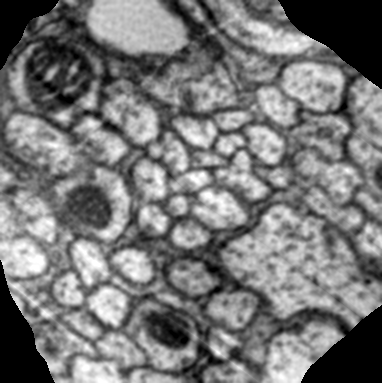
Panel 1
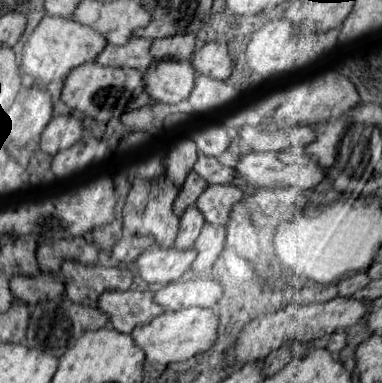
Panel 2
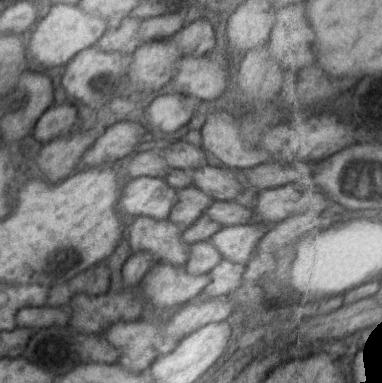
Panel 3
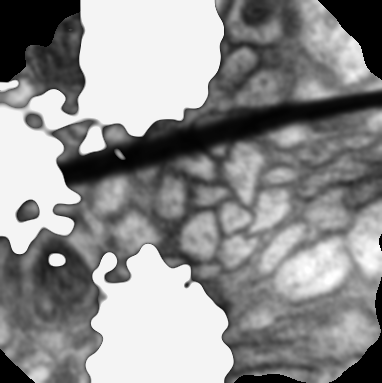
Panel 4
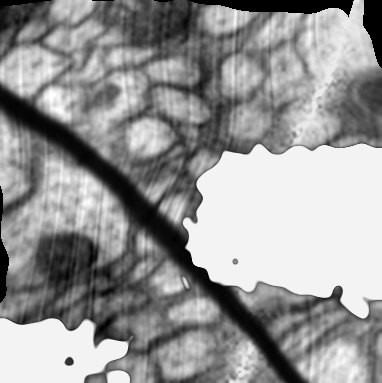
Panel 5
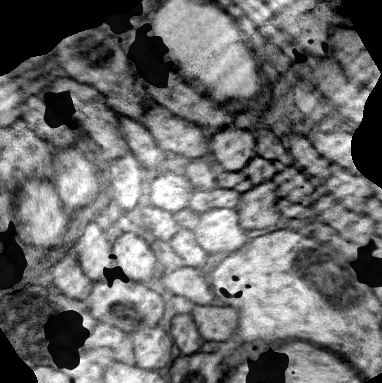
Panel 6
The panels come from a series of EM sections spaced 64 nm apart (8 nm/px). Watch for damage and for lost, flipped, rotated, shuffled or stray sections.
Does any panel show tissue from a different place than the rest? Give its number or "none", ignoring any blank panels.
none

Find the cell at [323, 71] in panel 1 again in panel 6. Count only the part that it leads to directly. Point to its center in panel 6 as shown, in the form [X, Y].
[344, 149]

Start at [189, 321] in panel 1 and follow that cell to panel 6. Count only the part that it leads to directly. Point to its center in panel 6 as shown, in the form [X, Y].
[155, 347]

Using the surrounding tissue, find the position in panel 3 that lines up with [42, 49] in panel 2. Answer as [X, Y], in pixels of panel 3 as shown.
[54, 34]

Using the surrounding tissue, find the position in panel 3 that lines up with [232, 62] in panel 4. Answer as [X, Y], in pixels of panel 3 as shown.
[61, 116]

